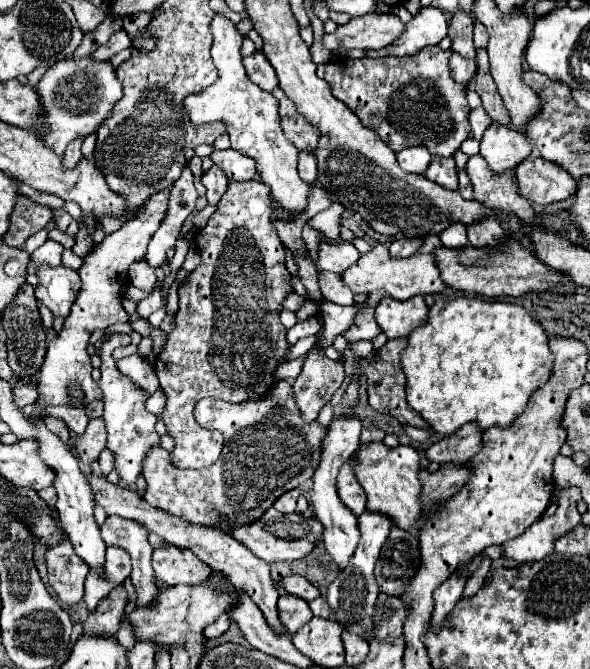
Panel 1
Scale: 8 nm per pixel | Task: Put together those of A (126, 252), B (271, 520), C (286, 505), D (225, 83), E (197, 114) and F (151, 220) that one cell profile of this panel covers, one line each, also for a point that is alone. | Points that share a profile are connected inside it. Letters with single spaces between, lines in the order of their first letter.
A F
B
C
D E

